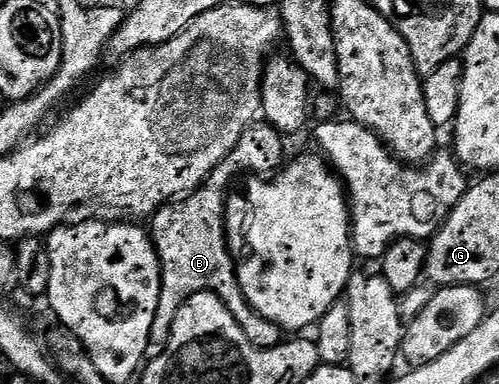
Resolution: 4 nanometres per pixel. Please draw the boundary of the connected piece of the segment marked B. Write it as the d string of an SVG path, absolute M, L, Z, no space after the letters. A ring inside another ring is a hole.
M264 121L254 122L239 137L239 143L205 182L189 195L164 203L151 216L151 238L157 248L157 256L161 262L161 300L155 313L155 321L151 325L151 337L147 341L146 360L159 357L167 349L167 341L171 333L171 325L175 321L175 313L187 300L200 291L214 291L231 309L235 321L247 333L247 341L256 347L276 347L282 342L283 332L271 321L254 311L252 305L245 300L245 294L237 280L237 269L233 266L233 257L229 254L229 244L225 237L225 203L229 200L233 178L244 171L253 171L254 176L269 177L286 162L285 143L282 132Z

